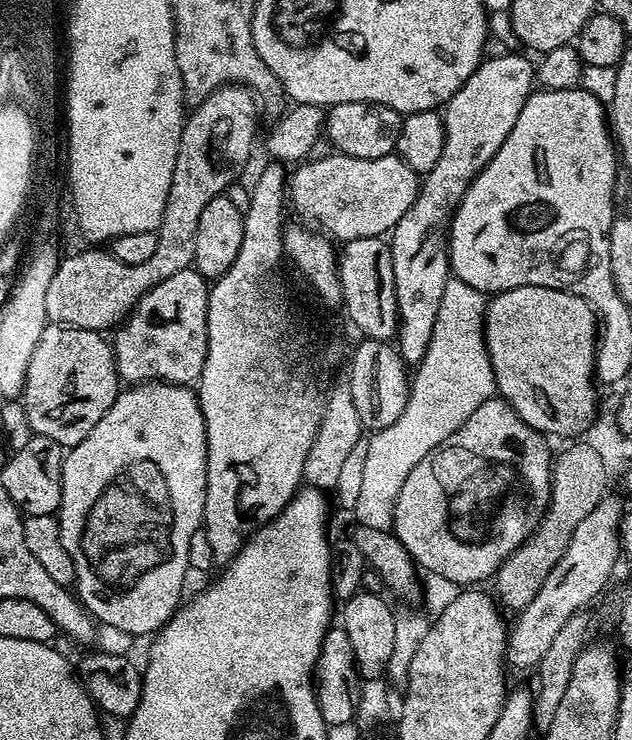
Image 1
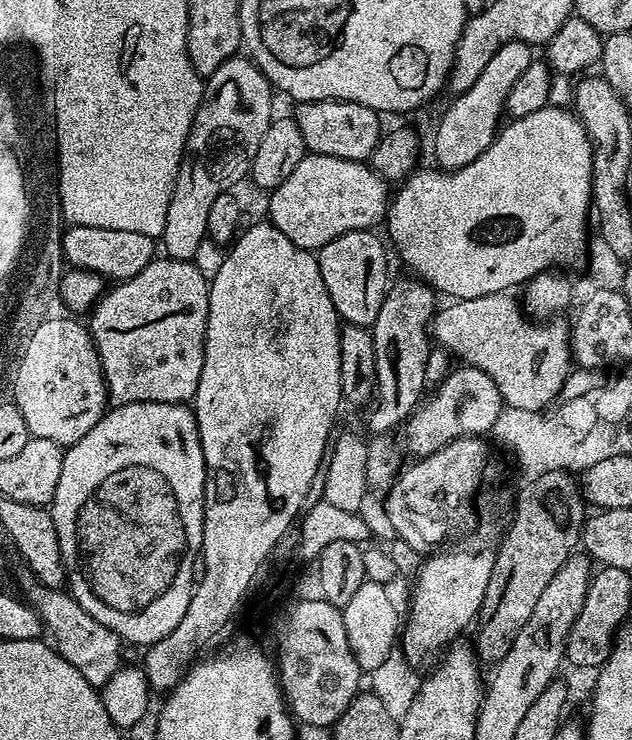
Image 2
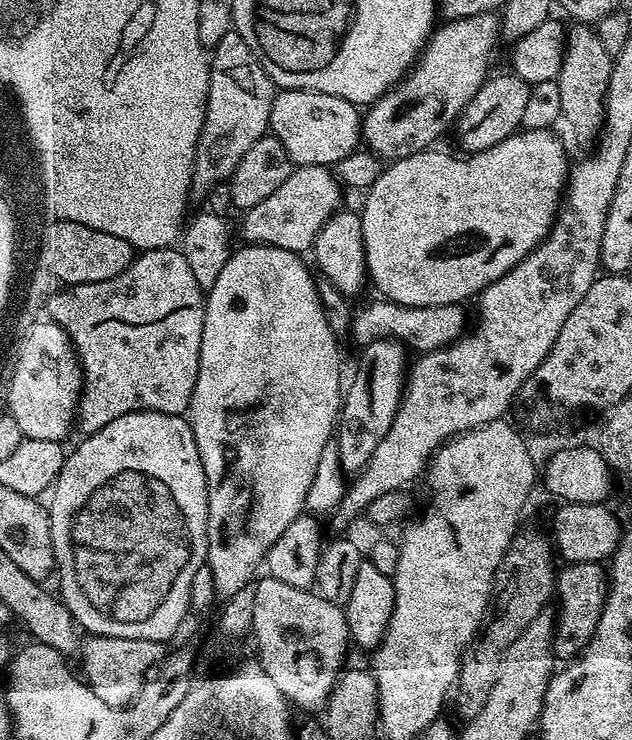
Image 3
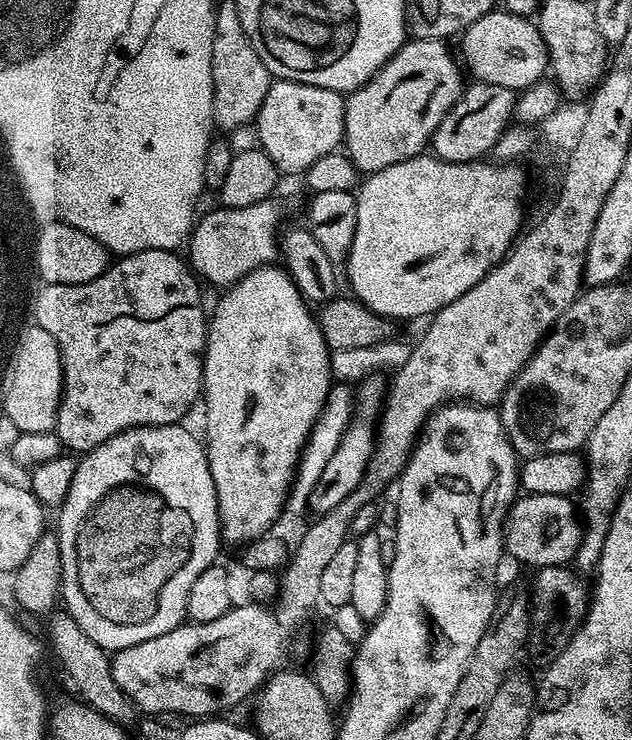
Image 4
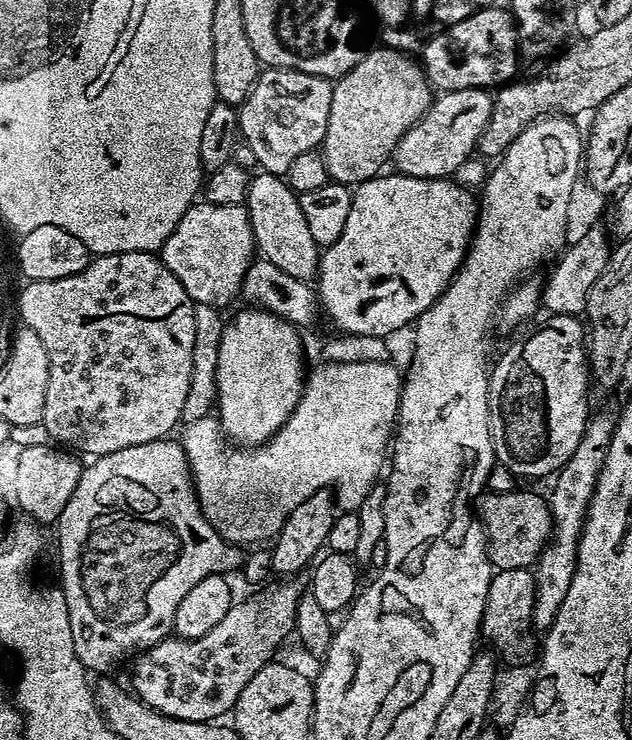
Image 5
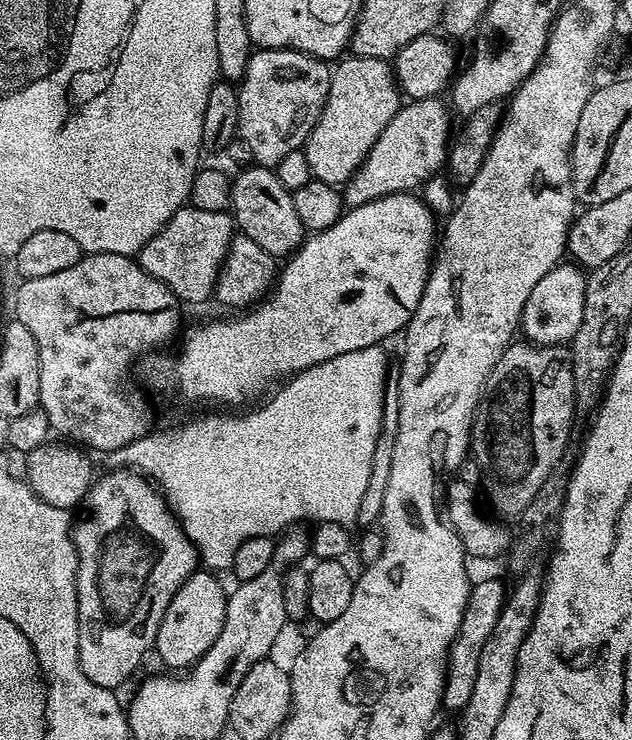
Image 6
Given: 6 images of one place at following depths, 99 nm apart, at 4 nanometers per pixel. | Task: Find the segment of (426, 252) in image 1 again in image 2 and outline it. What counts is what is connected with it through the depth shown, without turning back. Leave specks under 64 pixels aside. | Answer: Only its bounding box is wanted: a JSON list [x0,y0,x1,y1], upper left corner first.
[367,40,533,434]

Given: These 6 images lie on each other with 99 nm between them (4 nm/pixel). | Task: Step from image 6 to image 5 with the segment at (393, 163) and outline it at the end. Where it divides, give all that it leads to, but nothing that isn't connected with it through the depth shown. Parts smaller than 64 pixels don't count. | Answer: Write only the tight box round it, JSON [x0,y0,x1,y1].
[394,88,493,180]

